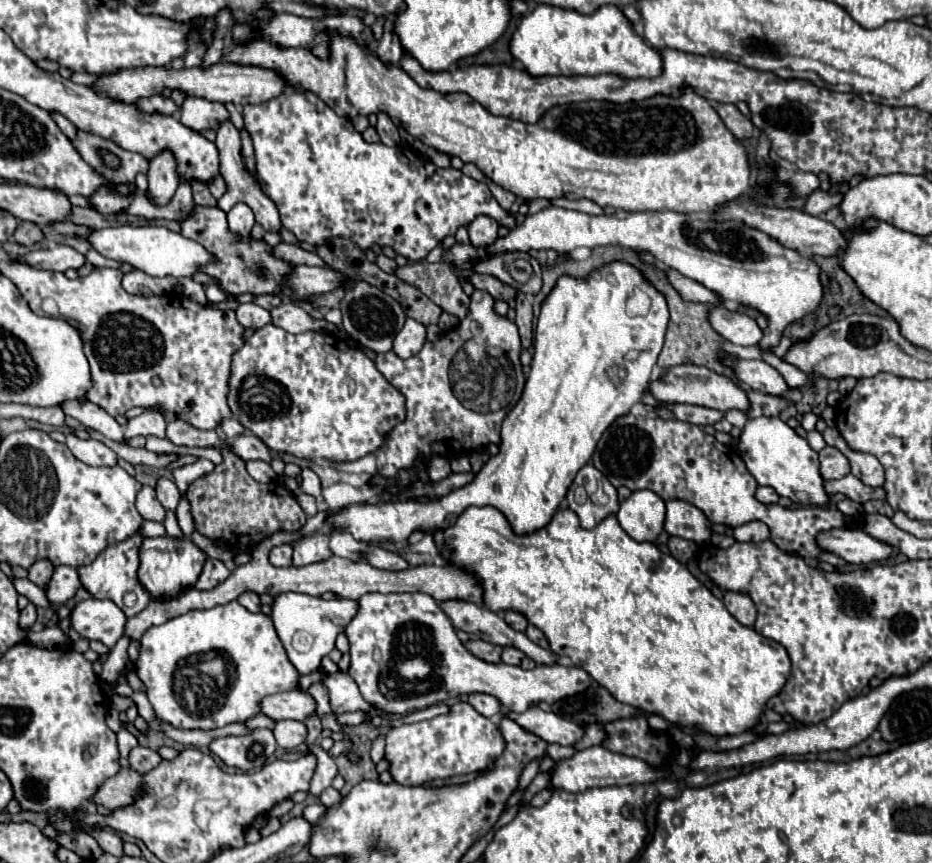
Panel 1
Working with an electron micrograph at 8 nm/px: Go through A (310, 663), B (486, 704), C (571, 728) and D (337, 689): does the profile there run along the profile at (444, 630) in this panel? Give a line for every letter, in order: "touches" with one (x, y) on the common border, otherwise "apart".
A: touches (353, 616)
B: touches (487, 694)
C: touches (519, 712)
D: touches (362, 695)

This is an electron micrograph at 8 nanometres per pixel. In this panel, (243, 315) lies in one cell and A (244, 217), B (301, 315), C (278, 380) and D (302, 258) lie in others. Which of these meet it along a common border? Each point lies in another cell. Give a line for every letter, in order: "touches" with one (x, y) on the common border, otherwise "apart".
A: apart
B: touches (271, 316)
C: touches (263, 326)
D: apart

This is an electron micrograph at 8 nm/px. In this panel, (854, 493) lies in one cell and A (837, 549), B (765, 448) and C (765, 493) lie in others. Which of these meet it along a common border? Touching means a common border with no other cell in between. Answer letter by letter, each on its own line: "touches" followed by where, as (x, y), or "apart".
A: apart
B: touches (831, 494)
C: apart

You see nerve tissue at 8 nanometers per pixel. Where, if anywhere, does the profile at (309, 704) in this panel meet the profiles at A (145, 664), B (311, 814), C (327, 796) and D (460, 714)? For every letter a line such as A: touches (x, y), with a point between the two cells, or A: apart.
A: touches (273, 694)
B: apart
C: apart
D: apart

